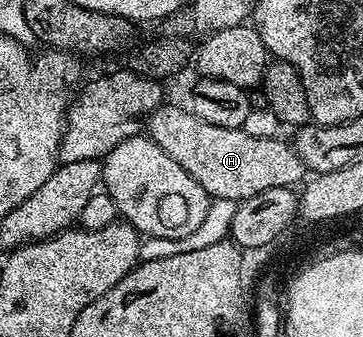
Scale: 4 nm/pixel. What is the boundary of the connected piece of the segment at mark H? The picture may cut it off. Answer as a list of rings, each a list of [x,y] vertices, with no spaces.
[[[164,104],[158,106],[145,119],[145,134],[161,148],[168,156],[173,156],[201,188],[212,199],[224,198],[230,204],[238,204],[249,196],[257,196],[257,192],[265,192],[265,188],[281,188],[282,186],[298,187],[304,181],[305,167],[303,161],[297,156],[294,145],[283,138],[270,138],[261,140],[257,136],[249,136],[239,128],[221,128],[197,116],[186,105]]]

